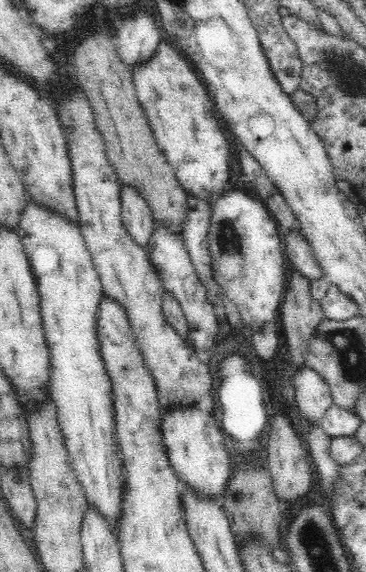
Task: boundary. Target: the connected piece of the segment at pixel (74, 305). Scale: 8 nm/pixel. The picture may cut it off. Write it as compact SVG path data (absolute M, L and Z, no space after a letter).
M28 200L27 207L19 217L19 227L16 232L29 258L37 284L37 293L41 298L41 324L51 355L50 395L57 408L59 427L66 445L69 464L75 471L87 503L90 503L107 520L111 531L117 534L123 499L125 499L123 479L127 471L121 458L121 448L115 442L114 392L97 335L97 309L104 295L103 286L79 226L48 209L49 207Z

